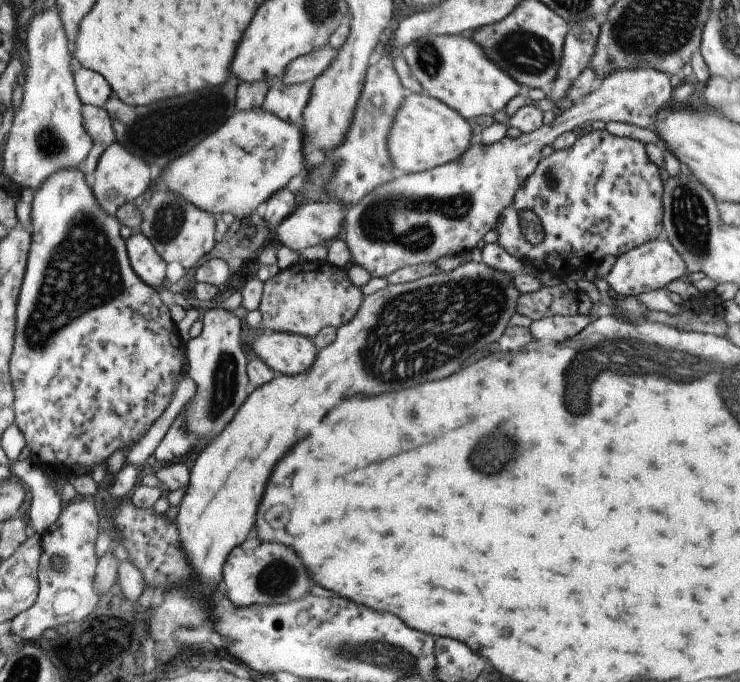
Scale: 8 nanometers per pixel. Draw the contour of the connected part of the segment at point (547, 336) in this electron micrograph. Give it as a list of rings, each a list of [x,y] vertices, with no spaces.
[[[593,310],[585,315],[579,313],[572,315],[549,315],[532,321],[528,329],[533,339],[560,343],[575,336],[585,324],[593,322],[595,318],[597,316],[595,316]]]

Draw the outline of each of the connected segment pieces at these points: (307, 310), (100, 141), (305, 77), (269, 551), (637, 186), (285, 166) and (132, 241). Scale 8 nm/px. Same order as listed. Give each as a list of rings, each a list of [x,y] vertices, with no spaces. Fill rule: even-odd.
[[[298,260],[263,283],[257,309],[261,313],[262,330],[298,334],[312,339],[324,326],[337,328],[350,321],[362,300],[361,289],[347,279],[345,269],[331,265],[326,260]]]
[[[83,105],[82,125],[84,131],[90,136],[92,145],[88,155],[78,164],[77,168],[84,175],[91,175],[97,159],[102,155],[105,148],[115,141],[115,135],[108,114],[102,107]]]
[[[326,44],[324,47],[293,59],[284,68],[285,72],[280,76],[281,82],[294,85],[295,83],[313,81],[331,63],[336,62],[338,50]]]
[[[247,538],[239,546],[235,546],[222,564],[222,580],[224,594],[234,607],[246,607],[253,603],[279,604],[283,601],[297,600],[308,594],[309,584],[313,584],[305,568],[291,552],[291,548],[279,544],[259,542],[255,538]]]
[[[591,129],[587,134],[579,136],[579,138],[573,141],[571,146],[567,148],[551,151],[545,158],[538,160],[535,170],[523,181],[523,184],[515,191],[511,202],[503,208],[496,218],[494,228],[498,234],[497,244],[521,262],[529,263],[535,268],[548,270],[554,274],[565,275],[568,272],[575,272],[575,270],[585,269],[591,266],[595,266],[604,256],[621,256],[624,252],[627,252],[631,248],[638,247],[639,245],[645,244],[647,241],[653,241],[657,238],[657,234],[662,229],[662,182],[659,179],[657,173],[657,167],[649,161],[647,155],[645,155],[644,144],[627,138],[627,137],[616,137],[611,135],[605,129],[594,130]],[[523,210],[529,210],[536,214],[540,220],[540,224],[543,228],[543,234],[545,234],[543,241],[540,244],[530,244],[519,229],[519,212]]]
[[[261,108],[248,111],[235,111],[229,118],[203,138],[191,152],[181,154],[177,160],[169,162],[159,173],[158,182],[153,181],[155,188],[165,188],[170,193],[189,200],[195,208],[211,214],[229,212],[235,218],[249,216],[251,212],[259,211],[263,202],[274,192],[287,186],[287,182],[299,172],[306,170],[302,153],[302,129],[291,122],[279,120],[274,114]]]
[[[135,229],[124,240],[127,258],[133,272],[148,287],[158,287],[166,283],[165,265],[159,253],[151,246],[151,243],[141,231]]]

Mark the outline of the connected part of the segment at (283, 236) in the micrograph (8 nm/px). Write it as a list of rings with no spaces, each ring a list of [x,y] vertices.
[[[335,199],[325,203],[306,200],[277,225],[275,238],[298,254],[307,247],[327,245],[340,237],[347,208]]]

